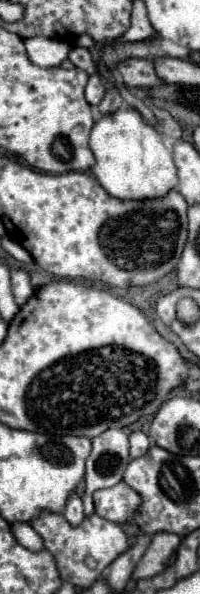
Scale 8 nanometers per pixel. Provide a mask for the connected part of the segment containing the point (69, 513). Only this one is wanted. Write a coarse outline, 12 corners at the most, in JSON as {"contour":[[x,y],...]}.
{"contour":[[72,493],[64,517],[72,527],[84,521],[82,499]]}

